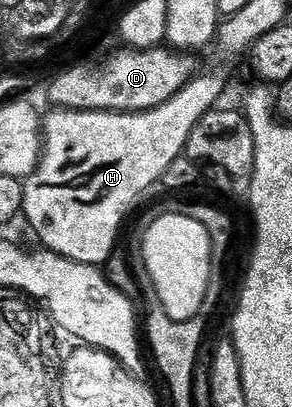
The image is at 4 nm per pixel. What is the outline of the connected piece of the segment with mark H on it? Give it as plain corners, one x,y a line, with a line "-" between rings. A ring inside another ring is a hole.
232,50
211,51
212,59
208,62
208,67
201,74
196,74
192,79
185,81
170,100
163,102
161,106
155,106
152,110
139,110
137,114
117,114
111,110
65,110
63,108
49,109
49,114
42,118
42,149
39,153
36,169
23,179
22,182
22,218
32,225
32,230
45,242
47,249
54,254
61,254
64,258
69,258
75,262
81,262
87,266
103,267
103,262
112,254
112,249
116,246
116,237
120,234
120,225
124,222
124,217
128,214
128,209
151,188
152,185
159,183
169,168
170,164
178,161
185,153
187,138
192,129
204,118
204,115
213,109
216,101
224,94
224,89
228,86
228,66
227,62
232,62
237,55

